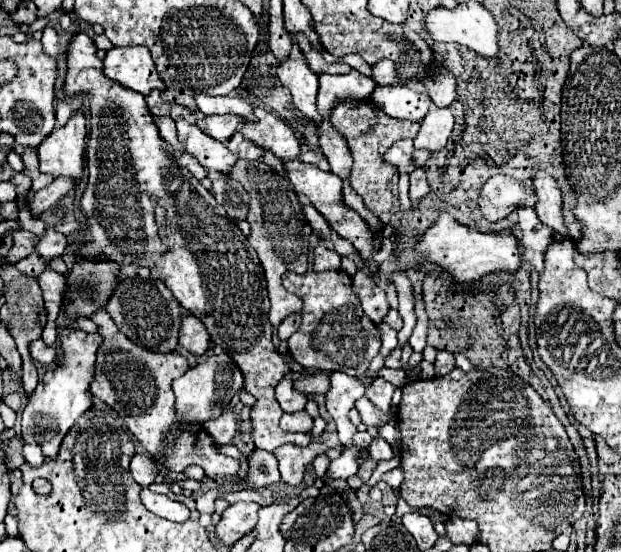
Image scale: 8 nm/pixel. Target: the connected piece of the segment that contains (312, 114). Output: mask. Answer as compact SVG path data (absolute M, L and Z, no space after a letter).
M291 56L277 66L277 76L283 86L291 90L293 104L315 124L319 124L321 116L315 106L315 96L319 88L317 74L313 74L301 56Z

